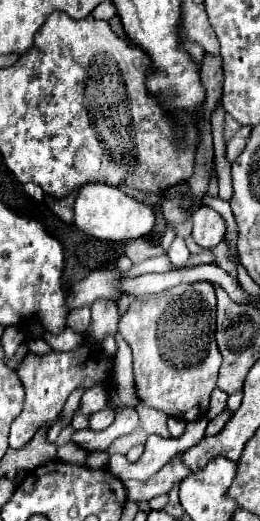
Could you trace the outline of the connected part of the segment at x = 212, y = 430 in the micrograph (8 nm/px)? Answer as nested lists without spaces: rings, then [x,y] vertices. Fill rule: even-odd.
[[[222,411],[214,421],[210,421],[210,425],[206,427],[206,435],[210,437],[210,435],[216,435],[222,427],[224,427],[224,423],[228,421],[228,417],[230,417],[230,413],[228,411]]]

